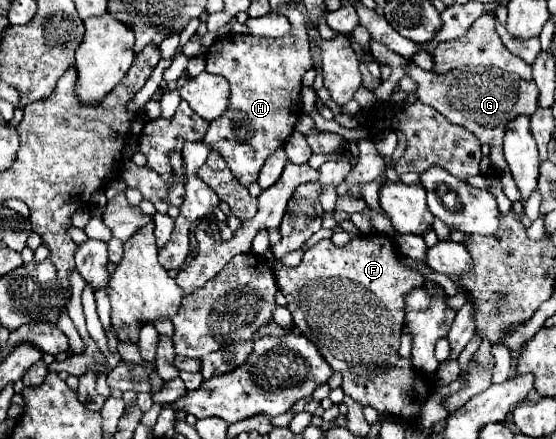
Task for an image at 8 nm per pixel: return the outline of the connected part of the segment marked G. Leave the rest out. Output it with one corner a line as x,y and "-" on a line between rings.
415,63
409,65
407,75
417,81
417,85
419,85
417,97
421,103
431,105
439,113
443,113
443,117
447,117
451,123
465,127
475,137
479,137
479,141
483,145
491,147
491,155
489,155
491,169
495,171
497,179
501,181
503,193
509,197
509,201
519,201
521,195
519,195
519,189
503,159
501,145
503,145
503,137
505,137
505,125
509,121
513,121
513,117
519,117
519,115
531,117
537,111
539,89
537,89
535,81
525,81
521,77
517,77
517,79
491,77
487,73
471,73
471,71
461,71
461,69
453,69
453,71
447,71
445,75
437,75
433,71
419,69

